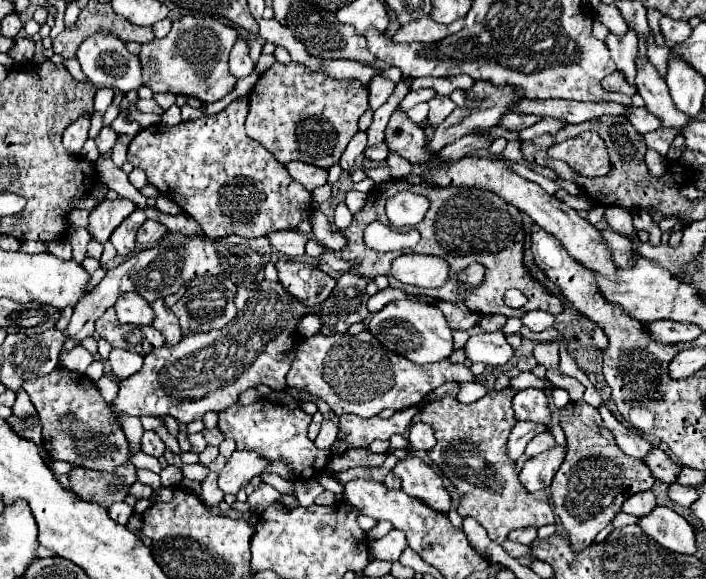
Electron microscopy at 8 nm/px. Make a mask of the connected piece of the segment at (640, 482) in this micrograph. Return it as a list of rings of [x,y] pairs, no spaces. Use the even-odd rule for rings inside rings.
[[[586,401],[568,403],[560,409],[560,425],[566,433],[568,453],[554,475],[550,485],[550,495],[554,501],[554,513],[568,531],[568,539],[574,549],[586,549],[594,537],[616,517],[622,509],[622,503],[634,493],[648,491],[654,485],[650,469],[632,461],[618,445],[612,433],[604,427],[598,409]]]

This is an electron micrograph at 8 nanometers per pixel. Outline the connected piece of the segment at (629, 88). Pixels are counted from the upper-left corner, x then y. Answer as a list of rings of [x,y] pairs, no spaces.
[[[620,71],[610,73],[610,75],[602,81],[602,85],[604,85],[606,89],[620,91],[620,93],[626,93],[626,95],[634,95],[634,93],[636,93],[636,87],[634,87],[634,85],[630,85],[630,83],[626,81],[626,77],[624,77]]]

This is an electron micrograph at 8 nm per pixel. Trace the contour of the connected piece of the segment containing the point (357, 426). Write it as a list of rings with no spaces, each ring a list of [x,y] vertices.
[[[408,407],[408,409],[396,411],[390,419],[380,419],[378,416],[364,419],[357,415],[344,414],[339,417],[340,436],[353,448],[368,447],[374,439],[388,441],[394,434],[404,434],[404,431],[410,427],[416,411],[418,411],[416,407]]]

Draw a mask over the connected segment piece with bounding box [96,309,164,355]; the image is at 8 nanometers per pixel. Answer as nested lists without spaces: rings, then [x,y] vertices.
[[[108,309],[98,321],[96,321],[96,333],[106,339],[112,347],[128,349],[140,355],[148,355],[152,349],[158,349],[164,345],[164,335],[156,331],[152,325],[122,325],[114,313],[114,309]]]

